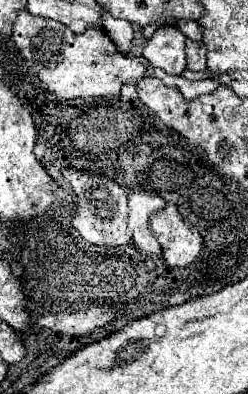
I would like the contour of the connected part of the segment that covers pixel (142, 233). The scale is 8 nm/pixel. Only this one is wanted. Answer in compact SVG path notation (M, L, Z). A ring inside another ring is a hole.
M136 189L128 193L128 235L138 245L146 245L154 251L154 257L162 257L156 237L148 229L148 217L162 209L168 201L158 193L148 193L148 189Z

